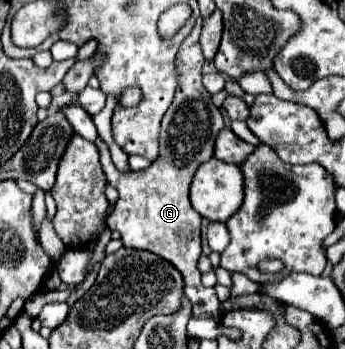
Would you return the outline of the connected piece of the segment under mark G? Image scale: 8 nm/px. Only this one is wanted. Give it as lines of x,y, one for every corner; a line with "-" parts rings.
199,17
177,53
175,64
179,72
179,86
161,122
159,158
147,170
119,174
111,162
109,146
101,136
97,136
95,146
99,148
107,182
119,192
119,200
107,218
109,230
117,230
121,234
124,247
153,252
171,262
183,274
183,294
193,304
193,318
219,318
221,302
215,294
215,288
205,288
201,284
201,272
197,270
197,258
201,256
201,214
193,210
189,202
191,178
197,166
213,156
217,132
225,126
221,110
211,104
209,92
202,84
202,67
205,63
199,44
202,25
203,18

